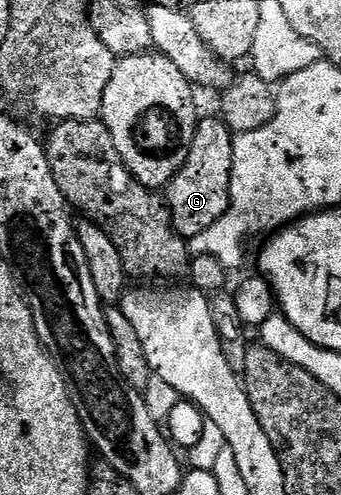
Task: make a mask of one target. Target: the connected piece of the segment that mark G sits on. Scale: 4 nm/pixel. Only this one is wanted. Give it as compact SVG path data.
M217 115L199 119L192 138L192 150L184 166L164 189L164 199L170 209L174 231L183 238L204 234L221 218L230 205L230 175L232 174L232 146L235 133Z

